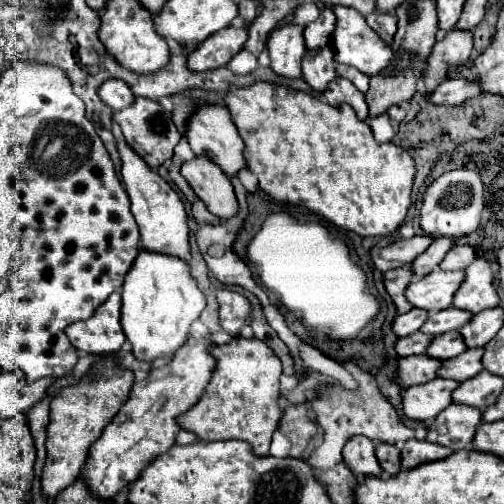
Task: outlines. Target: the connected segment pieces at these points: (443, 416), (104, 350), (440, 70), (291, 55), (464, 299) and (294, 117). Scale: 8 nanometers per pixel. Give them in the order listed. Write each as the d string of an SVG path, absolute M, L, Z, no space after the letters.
M451 403L429 425L427 441L439 443L439 445L449 447L453 451L461 451L473 441L479 421L481 421L479 409L469 407L469 405Z
M113 293L93 317L77 321L65 329L71 343L91 355L119 353L127 345L127 337L121 329L121 295Z
M451 29L443 39L439 39L433 45L433 51L427 59L427 69L425 69L425 85L427 93L431 93L439 83L447 79L449 67L457 67L469 61L473 49L473 33L471 31L459 31Z
M287 23L275 29L267 39L267 51L271 55L271 69L283 77L301 77L301 59L305 55L303 25Z
M477 257L471 267L465 269L465 279L455 293L453 305L471 313L499 305L499 297L493 287L493 271L483 257Z
M257 81L249 87L231 85L225 93L225 105L245 141L247 169L259 179L259 187L269 197L303 205L329 223L361 237L391 235L403 223L411 205L415 163L403 147L375 141L371 127L365 121L359 121L355 111L345 103L341 107L331 107L309 93L269 81Z

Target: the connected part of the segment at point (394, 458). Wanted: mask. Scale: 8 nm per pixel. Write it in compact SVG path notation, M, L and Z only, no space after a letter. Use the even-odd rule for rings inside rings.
M377 443L375 447L375 453L377 453L377 459L379 459L379 465L383 469L385 475L395 475L401 471L401 457L399 457L399 449L395 445L389 445L389 443Z

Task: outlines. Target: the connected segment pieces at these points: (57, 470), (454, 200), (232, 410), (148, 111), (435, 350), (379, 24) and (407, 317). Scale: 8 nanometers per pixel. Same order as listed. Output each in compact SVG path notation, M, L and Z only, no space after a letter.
M103 359L91 373L91 377L75 387L59 389L51 399L51 421L47 425L47 459L43 465L43 495L47 501L55 499L63 489L67 489L79 477L79 471L87 459L89 447L99 439L105 425L117 415L121 405L127 401L131 383L135 377L131 371L117 367L113 361Z
M469 169L447 171L437 177L423 195L419 225L429 237L461 237L479 227L483 211L483 183L479 173Z
M233 337L225 345L211 345L209 353L215 357L211 381L203 389L199 401L177 417L177 423L181 429L195 433L201 441L241 439L253 447L255 455L269 455L271 435L279 427L281 419L277 407L281 377L279 357L257 337Z
M137 97L131 107L113 113L113 121L121 127L123 137L133 147L133 151L139 153L151 169L157 169L159 165L163 165L165 159L171 159L173 157L173 149L181 139L181 133L177 131L173 119L169 119L169 115L161 107L161 103L157 103L153 99Z
M449 331L449 333L443 333L443 335L437 335L431 339L431 347L427 347L427 355L439 359L439 361L445 361L445 359L451 359L451 357L457 357L465 351L465 343L461 339L461 335L457 331Z
M371 13L367 15L367 25L375 29L377 35L387 43L393 41L393 35L397 31L397 19L391 13Z
M411 309L409 313L397 315L393 319L393 333L397 337L407 337L407 335L419 331L421 325L425 323L425 319L427 319L427 311L423 311L423 309Z

